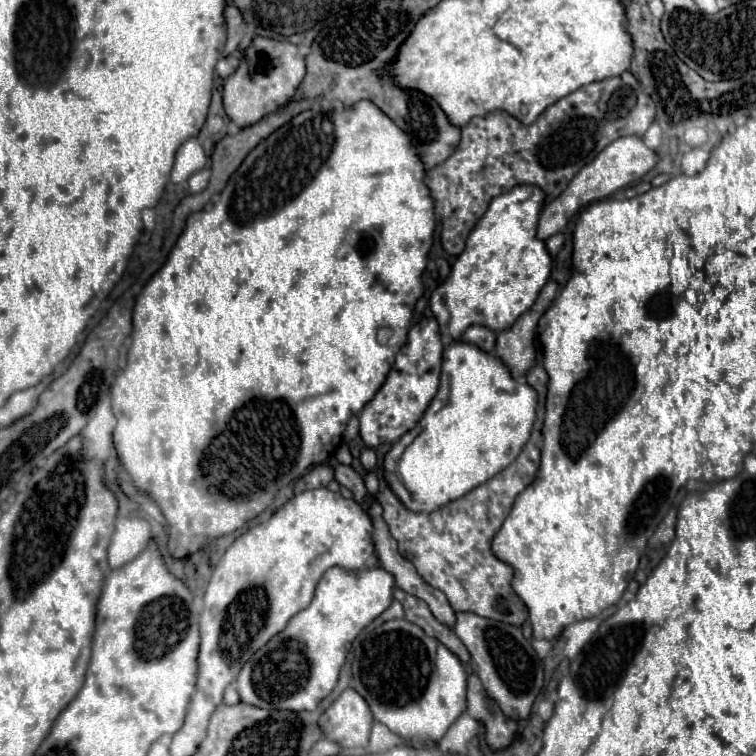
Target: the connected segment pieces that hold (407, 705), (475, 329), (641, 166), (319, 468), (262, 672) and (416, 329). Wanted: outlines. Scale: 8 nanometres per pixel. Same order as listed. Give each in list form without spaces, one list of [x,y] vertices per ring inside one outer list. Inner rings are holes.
[[[406,619],[386,621],[374,629],[370,639],[362,641],[362,653],[356,653],[352,661],[352,675],[352,685],[366,699],[374,719],[406,743],[438,743],[466,711],[466,671],[462,663],[434,637],[428,637]]]
[[[472,325],[472,327],[468,327],[460,339],[466,341],[466,343],[476,345],[478,349],[482,349],[482,351],[486,351],[486,353],[492,353],[494,343],[496,343],[496,335],[494,335],[490,329],[482,327],[482,325]]]
[[[620,137],[620,139],[612,141],[594,161],[584,165],[574,175],[568,189],[558,199],[554,199],[550,205],[546,205],[542,209],[542,215],[538,221],[538,239],[546,241],[548,237],[562,231],[564,225],[568,223],[568,219],[572,215],[576,215],[580,209],[584,209],[586,205],[590,205],[592,201],[600,201],[600,199],[608,197],[610,193],[614,193],[616,189],[636,185],[642,179],[642,175],[646,175],[656,165],[656,161],[658,161],[656,153],[652,149],[648,149],[640,137]]]
[[[316,465],[316,467],[312,467],[312,469],[296,483],[296,493],[306,491],[306,489],[326,487],[332,479],[334,479],[334,467],[332,467],[332,465]]]
[[[380,567],[362,571],[328,569],[316,585],[312,603],[296,613],[286,629],[258,649],[242,667],[236,679],[240,701],[260,709],[314,711],[320,699],[336,687],[352,641],[392,603],[392,589],[394,577]]]
[[[422,319],[410,329],[408,341],[400,349],[386,383],[376,393],[376,397],[366,405],[366,409],[362,409],[362,413],[359,414],[359,434],[366,447],[374,449],[378,445],[392,443],[416,425],[426,405],[432,401],[432,397],[438,391],[442,351],[444,349],[440,343],[436,319]],[[371,433],[380,433],[380,435],[371,435]]]

